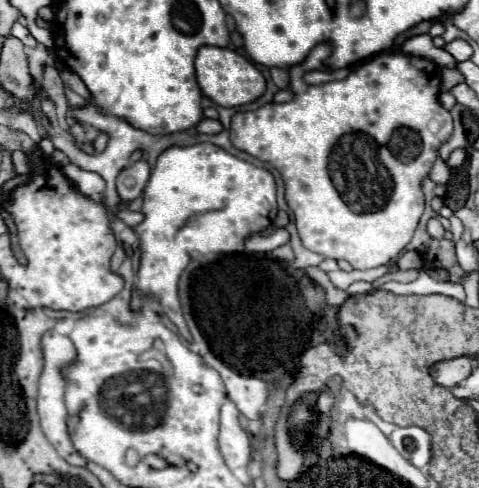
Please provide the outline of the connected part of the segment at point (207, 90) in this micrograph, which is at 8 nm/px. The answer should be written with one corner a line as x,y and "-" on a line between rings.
210,45
198,49
196,79
202,93
220,107
240,107
240,105
252,103
266,91
266,79
252,61
248,61
246,57
242,57
232,49
220,49

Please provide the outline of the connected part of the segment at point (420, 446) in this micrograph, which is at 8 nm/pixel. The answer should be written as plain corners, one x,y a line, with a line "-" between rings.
396,427
390,443
418,469
424,469
432,459
432,437
422,427

